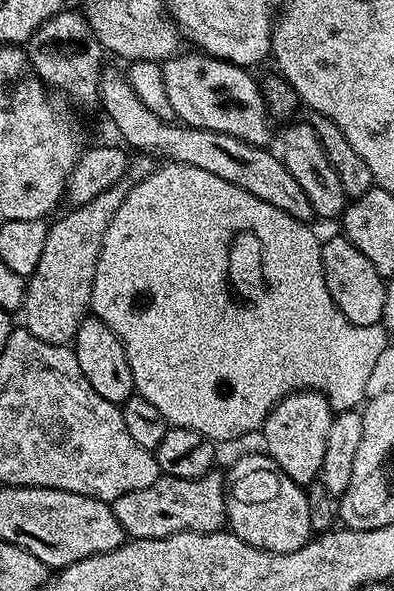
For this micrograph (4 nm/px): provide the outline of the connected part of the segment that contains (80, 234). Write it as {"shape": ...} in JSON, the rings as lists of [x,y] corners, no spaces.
{"shape":[[[136,155],[129,160],[127,179],[120,180],[85,205],[69,208],[65,217],[48,225],[46,245],[37,269],[27,278],[24,291],[23,328],[30,330],[42,343],[68,345],[75,342],[76,332],[89,316],[94,287],[94,271],[106,239],[106,231],[133,183],[145,181],[151,175],[154,161],[148,155]]]}

